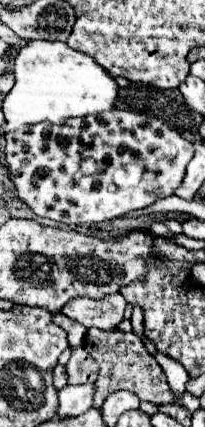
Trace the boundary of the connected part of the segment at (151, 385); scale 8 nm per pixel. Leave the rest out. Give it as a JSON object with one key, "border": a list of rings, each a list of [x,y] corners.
{"border":[[[88,329],[86,339],[84,339],[84,349],[98,361],[100,365],[100,375],[96,379],[96,397],[94,397],[94,407],[100,407],[104,399],[120,389],[136,393],[140,399],[152,401],[156,405],[166,405],[174,403],[174,391],[168,385],[168,379],[158,365],[158,361],[146,351],[142,339],[130,331],[102,331],[102,329]]]}

